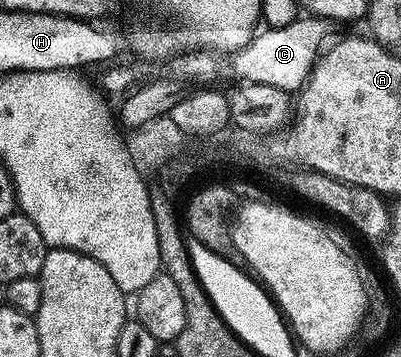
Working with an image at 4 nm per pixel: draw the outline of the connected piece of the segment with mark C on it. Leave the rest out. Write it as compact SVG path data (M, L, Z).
M300 16L286 27L265 29L257 33L253 40L244 48L237 49L231 55L233 57L230 60L230 68L237 77L237 81L249 84L276 86L277 89L284 89L287 92L299 91L302 85L306 83L306 79L313 68L314 61L317 59L326 28L328 28L327 21L321 17Z

